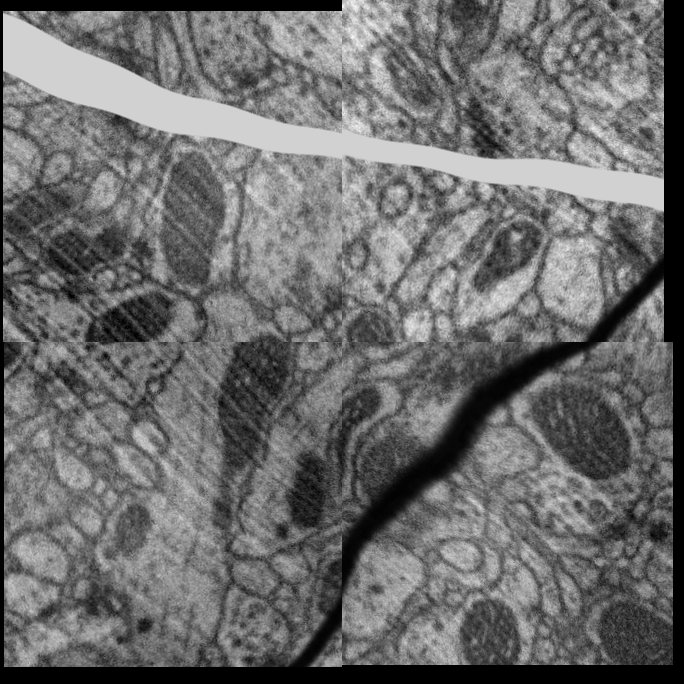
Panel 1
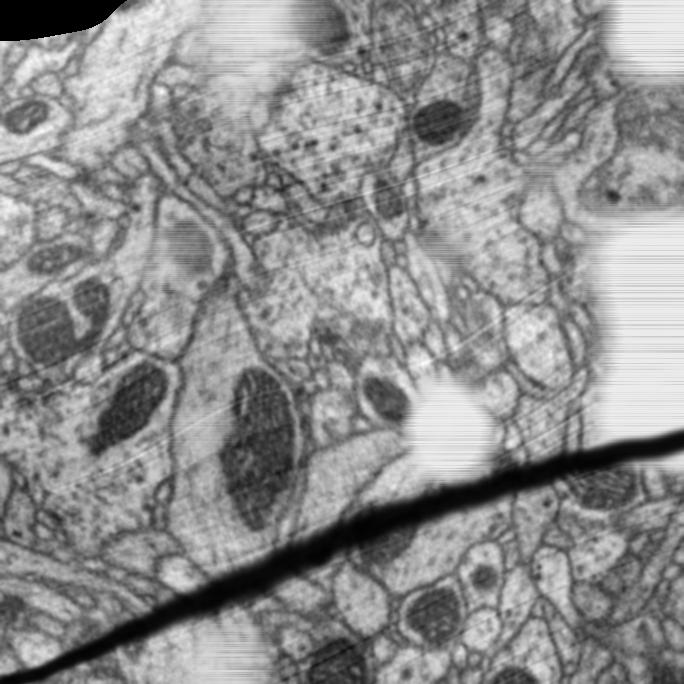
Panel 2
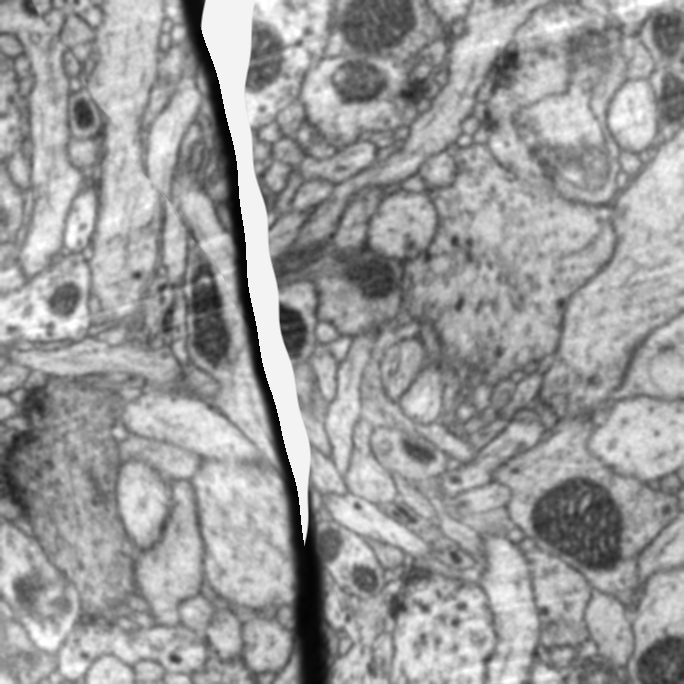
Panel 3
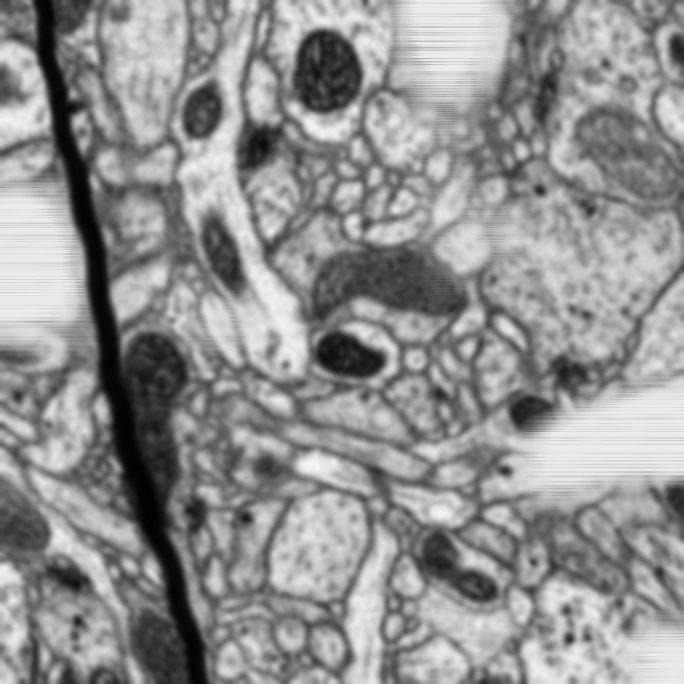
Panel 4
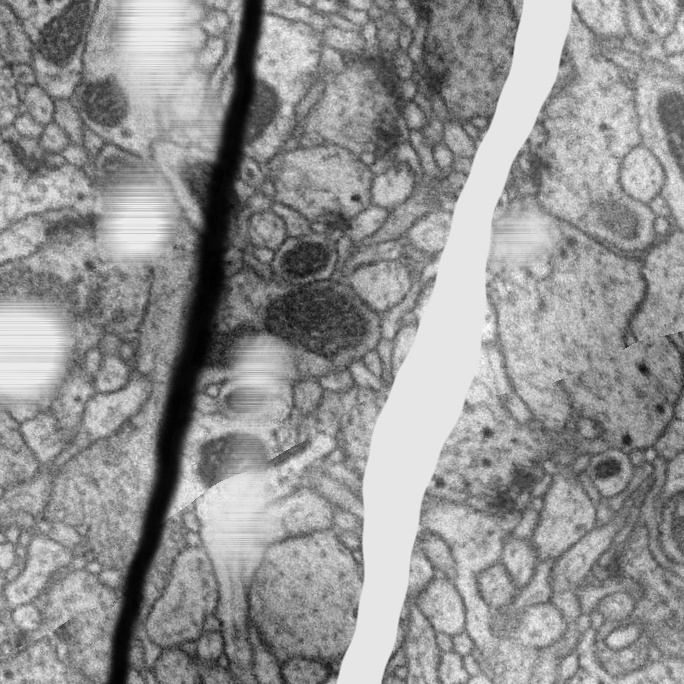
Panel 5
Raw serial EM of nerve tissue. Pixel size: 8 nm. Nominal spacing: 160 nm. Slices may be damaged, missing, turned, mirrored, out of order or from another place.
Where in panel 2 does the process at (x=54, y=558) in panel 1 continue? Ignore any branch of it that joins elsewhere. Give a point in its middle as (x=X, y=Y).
(x=36, y=652)

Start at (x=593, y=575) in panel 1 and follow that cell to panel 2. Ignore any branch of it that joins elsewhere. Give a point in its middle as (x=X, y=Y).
(x=592, y=603)

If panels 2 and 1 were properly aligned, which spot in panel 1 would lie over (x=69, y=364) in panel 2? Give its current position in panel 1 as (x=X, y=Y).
(x=87, y=276)

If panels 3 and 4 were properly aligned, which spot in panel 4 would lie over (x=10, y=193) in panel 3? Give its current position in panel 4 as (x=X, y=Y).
(x=56, y=182)

